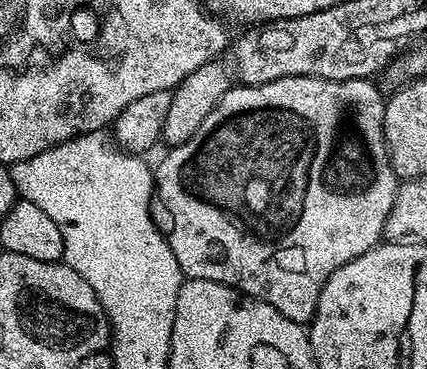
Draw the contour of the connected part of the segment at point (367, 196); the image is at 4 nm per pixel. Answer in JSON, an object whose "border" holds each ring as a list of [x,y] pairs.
{"border":[[[285,77],[263,85],[238,83],[228,90],[224,99],[220,99],[220,103],[208,111],[208,119],[196,127],[196,135],[173,146],[169,150],[170,154],[159,163],[158,169],[153,170],[157,200],[162,200],[163,207],[174,220],[170,233],[168,229],[168,240],[172,255],[176,255],[176,263],[180,263],[183,278],[191,281],[204,279],[227,285],[247,297],[255,297],[257,301],[276,307],[280,315],[292,319],[297,325],[309,326],[314,320],[316,303],[320,303],[320,291],[324,291],[324,283],[328,283],[331,275],[344,267],[344,263],[364,255],[364,251],[373,249],[383,240],[388,211],[392,211],[392,203],[396,199],[400,179],[394,173],[384,139],[387,98],[384,93],[382,97],[381,91],[374,84],[373,80],[365,77],[343,81],[323,77]]]}

